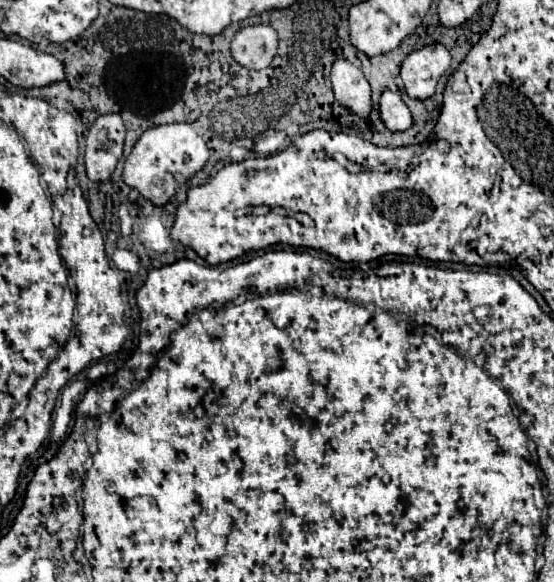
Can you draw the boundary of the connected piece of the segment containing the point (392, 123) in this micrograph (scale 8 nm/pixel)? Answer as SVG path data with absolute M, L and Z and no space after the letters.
M385 90L379 98L379 112L381 112L381 120L385 128L391 132L407 130L411 126L411 112L401 100L399 92Z

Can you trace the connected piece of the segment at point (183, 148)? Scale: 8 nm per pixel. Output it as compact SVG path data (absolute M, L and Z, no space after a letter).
M175 122L159 128L149 128L139 136L131 154L127 156L123 166L123 180L155 206L163 206L181 184L185 184L195 172L203 168L207 158L209 148L205 140L189 124Z

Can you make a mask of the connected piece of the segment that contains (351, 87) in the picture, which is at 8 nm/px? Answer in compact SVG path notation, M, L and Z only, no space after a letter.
M337 58L331 68L331 82L335 98L349 108L353 114L367 118L371 110L371 88L363 72L347 62L345 58Z

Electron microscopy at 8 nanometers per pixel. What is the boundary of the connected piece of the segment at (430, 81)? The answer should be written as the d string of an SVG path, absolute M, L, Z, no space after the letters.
M443 44L411 52L401 64L401 78L409 98L431 98L441 74L449 68L451 54Z

